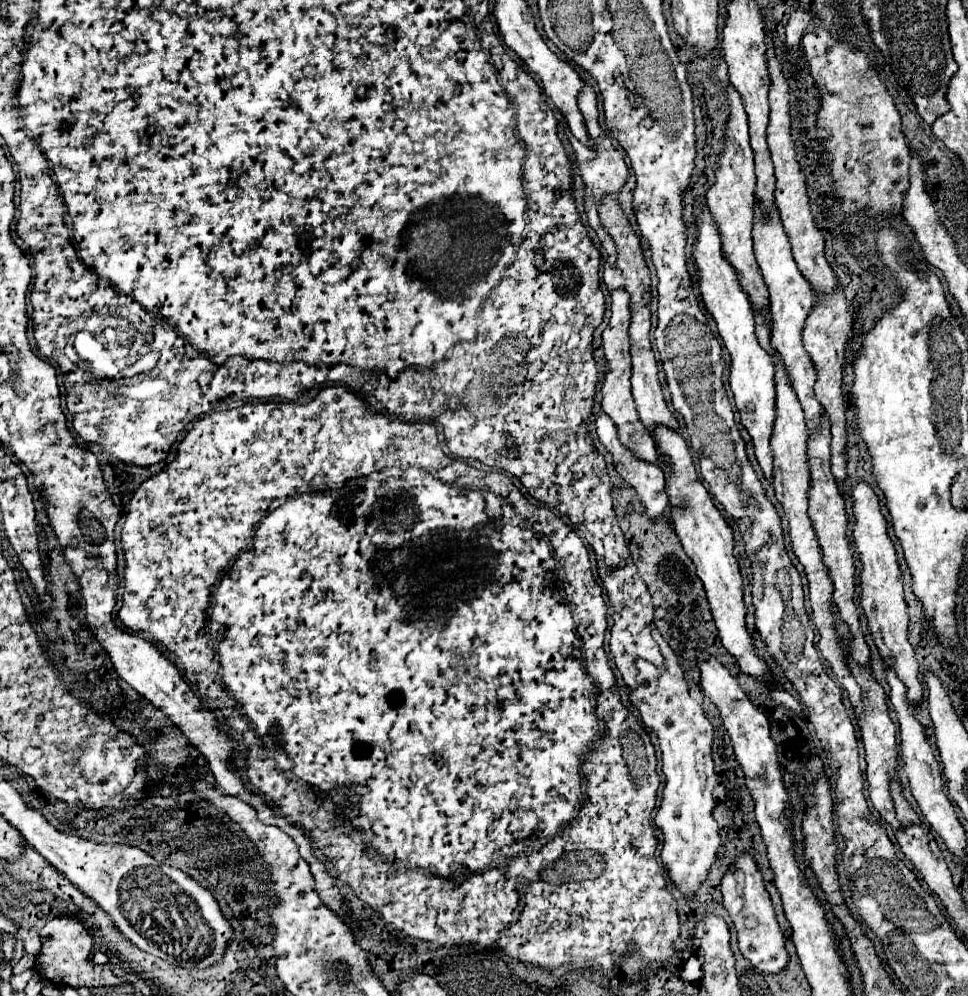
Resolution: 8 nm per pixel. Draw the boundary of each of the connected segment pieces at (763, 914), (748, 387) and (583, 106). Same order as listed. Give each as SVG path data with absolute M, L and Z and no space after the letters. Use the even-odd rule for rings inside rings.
M742 854L736 860L736 870L730 870L722 880L722 896L724 896L724 908L728 910L736 934L738 934L738 948L740 954L758 970L766 974L780 974L790 956L784 944L784 934L776 920L776 910L772 906L772 900L764 888L764 880L760 870L756 868L756 862L750 854Z
M694 206L694 216L698 222L698 244L694 250L696 264L700 270L700 292L706 310L714 316L716 328L720 338L724 340L724 346L730 352L732 366L730 366L730 388L734 394L734 404L740 414L742 426L748 430L756 460L764 472L764 478L772 482L772 450L770 450L770 430L774 426L774 358L758 344L754 334L754 314L750 308L750 302L746 294L742 292L736 270L728 264L728 260L722 256L720 250L720 234L716 228L716 222L712 220L712 214L708 212L708 206Z
M584 84L584 90L582 90L582 94L580 94L580 110L582 110L582 114L584 114L588 134L590 134L590 138L592 138L594 142L598 142L598 144L596 144L598 148L596 148L596 150L586 148L580 140L576 140L576 138L572 136L572 132L570 132L570 130L566 132L566 136L568 136L568 140L570 140L570 144L572 144L572 148L574 148L576 162L578 162L578 168L580 168L582 180L584 180L584 184L586 184L586 198L584 198L584 206L586 206L588 222L590 222L592 230L600 236L600 244L602 244L602 250L604 250L604 254L606 254L606 262L608 262L610 266L616 266L616 246L614 246L614 240L604 232L604 228L602 228L602 224L600 224L598 206L600 206L600 200L602 200L604 196L614 196L614 198L618 196L620 188L622 188L622 186L626 184L626 180L628 180L628 166L626 166L626 162L624 162L622 154L612 146L612 140L602 132L602 128L600 128L600 124L598 124L596 94L594 94L594 90L592 90L588 84Z

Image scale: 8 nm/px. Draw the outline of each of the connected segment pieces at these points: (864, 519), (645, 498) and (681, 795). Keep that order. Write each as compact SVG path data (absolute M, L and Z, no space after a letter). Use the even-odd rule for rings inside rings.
M858 482L852 488L852 504L854 504L854 516L856 516L854 544L862 562L860 606L864 608L868 626L872 630L872 638L884 662L898 674L900 682L906 686L908 702L912 702L912 706L916 708L922 702L924 688L918 680L918 662L908 642L908 606L904 602L904 584L902 584L902 574L898 568L892 540L886 534L886 520L880 510L880 500L866 482Z
M602 412L602 414L598 416L598 420L596 420L596 432L598 432L600 442L602 442L602 444L606 446L606 450L612 454L616 472L638 492L638 496L640 496L640 500L642 500L642 504L644 504L644 508L646 508L648 518L650 518L652 522L660 520L664 508L666 508L668 502L670 502L670 500L668 500L668 494L666 494L666 476L664 476L664 472L662 472L656 464L648 464L648 462L638 460L628 448L624 448L624 446L618 442L618 434L616 434L614 422L612 422L604 412Z
M652 626L652 634L654 634L654 640L658 642L660 646L660 652L666 660L666 668L656 668L654 664L650 662L644 662L644 660L638 660L636 666L638 666L638 688L632 690L630 694L630 700L632 704L640 710L640 716L642 716L642 722L656 732L658 736L658 744L660 744L660 750L662 750L662 770L666 774L666 786L664 786L664 798L662 798L662 806L654 818L656 826L660 828L662 832L662 860L668 868L668 874L670 874L670 880L674 882L674 886L688 898L694 898L700 884L706 880L714 860L716 860L716 852L718 852L718 846L720 846L720 828L712 816L714 812L714 796L712 796L712 790L716 786L716 772L714 772L714 762L712 762L712 738L714 738L714 726L712 722L704 716L704 710L702 706L690 698L690 692L688 692L688 686L686 686L686 680L684 680L684 672L672 652L672 648L668 646L668 642L658 634L656 626Z

